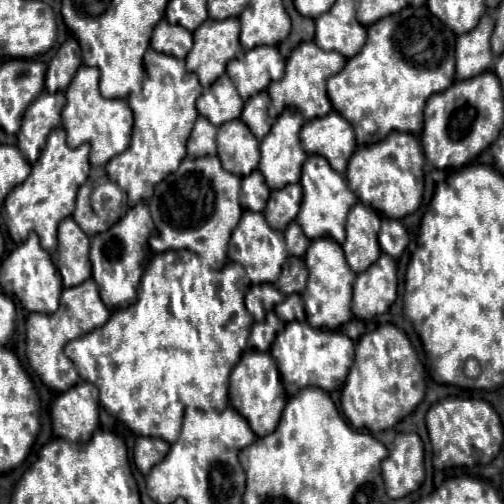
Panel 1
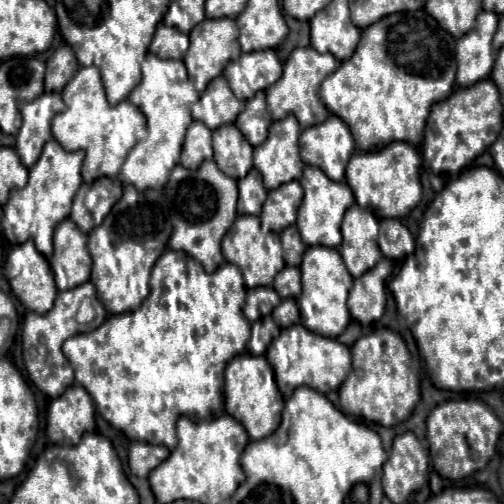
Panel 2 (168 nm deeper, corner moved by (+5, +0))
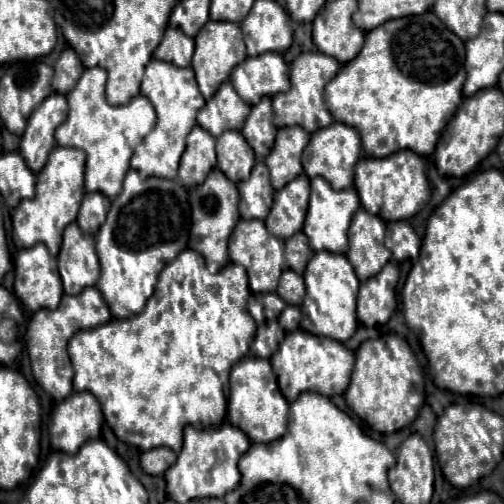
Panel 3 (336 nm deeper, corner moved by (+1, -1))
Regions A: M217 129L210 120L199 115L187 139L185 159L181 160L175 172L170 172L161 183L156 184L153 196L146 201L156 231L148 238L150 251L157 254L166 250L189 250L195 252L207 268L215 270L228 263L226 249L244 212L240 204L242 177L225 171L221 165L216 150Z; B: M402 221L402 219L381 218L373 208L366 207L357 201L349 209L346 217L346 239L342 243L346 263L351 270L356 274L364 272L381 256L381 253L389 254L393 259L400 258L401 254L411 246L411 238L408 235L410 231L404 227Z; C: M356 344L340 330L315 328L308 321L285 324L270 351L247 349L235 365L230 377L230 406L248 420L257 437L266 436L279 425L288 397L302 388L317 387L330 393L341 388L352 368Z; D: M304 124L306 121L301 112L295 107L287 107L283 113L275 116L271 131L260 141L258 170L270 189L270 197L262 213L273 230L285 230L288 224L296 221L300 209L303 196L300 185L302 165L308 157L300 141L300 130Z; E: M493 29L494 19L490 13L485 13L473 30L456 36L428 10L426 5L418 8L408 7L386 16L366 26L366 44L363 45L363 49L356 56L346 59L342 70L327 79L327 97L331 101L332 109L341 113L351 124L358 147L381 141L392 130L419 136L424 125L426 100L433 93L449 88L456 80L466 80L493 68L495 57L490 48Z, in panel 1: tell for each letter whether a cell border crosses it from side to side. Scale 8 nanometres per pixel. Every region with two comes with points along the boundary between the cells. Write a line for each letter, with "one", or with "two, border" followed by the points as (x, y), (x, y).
A: two, border (216, 155), (201, 156), (186, 157)
B: two, border (381, 218), (379, 220), (377, 241), (382, 252)
C: two, border (270, 351), (269, 354), (276, 364), (280, 381), (288, 396)
D: two, border (299, 183), (288, 183), (270, 191)
E: two, border (457, 36), (453, 53), (456, 79)

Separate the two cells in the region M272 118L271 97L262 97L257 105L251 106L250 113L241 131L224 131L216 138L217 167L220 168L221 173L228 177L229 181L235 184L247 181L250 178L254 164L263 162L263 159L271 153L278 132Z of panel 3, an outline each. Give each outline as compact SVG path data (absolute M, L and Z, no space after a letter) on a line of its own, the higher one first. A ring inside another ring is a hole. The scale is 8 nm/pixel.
M265 96L257 105L251 106L250 113L241 129L242 136L252 147L257 162L271 153L278 128L272 122L271 97Z
M229 130L221 133L215 141L217 167L229 181L240 184L250 178L257 159L242 136L241 131Z

